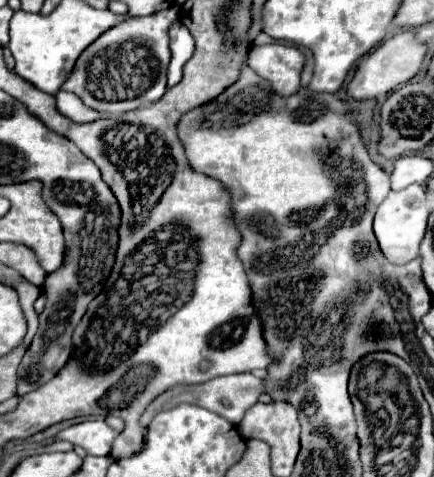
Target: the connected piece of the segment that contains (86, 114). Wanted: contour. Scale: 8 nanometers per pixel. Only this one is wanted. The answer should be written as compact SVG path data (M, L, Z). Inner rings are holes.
M63 90L57 92L55 102L57 102L59 114L67 116L75 124L87 124L87 122L95 122L99 118L109 118L109 114L95 112L93 108L85 108L85 104L81 104L81 100L77 96L73 96L71 92L63 92Z

